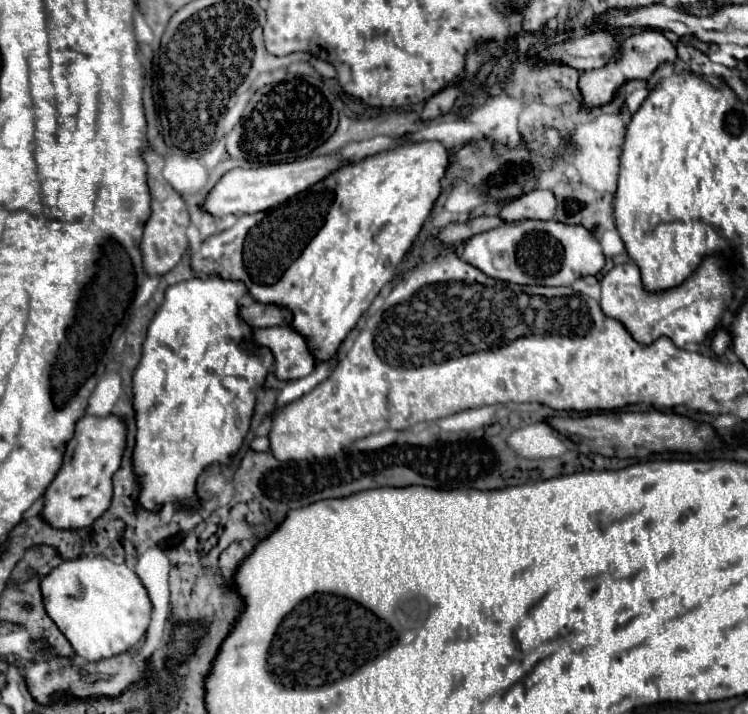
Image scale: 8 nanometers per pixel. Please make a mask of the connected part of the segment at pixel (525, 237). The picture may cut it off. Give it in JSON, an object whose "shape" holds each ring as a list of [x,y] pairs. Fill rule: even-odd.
{"shape":[[[519,221],[479,233],[465,243],[463,261],[485,275],[517,285],[573,285],[579,277],[597,275],[605,265],[599,241],[581,227],[561,225],[559,221]]]}

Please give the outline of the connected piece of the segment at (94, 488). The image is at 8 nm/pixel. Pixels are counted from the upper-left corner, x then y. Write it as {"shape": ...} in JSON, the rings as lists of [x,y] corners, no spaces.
{"shape":[[[85,415],[77,421],[73,439],[67,443],[63,467],[45,491],[45,501],[39,511],[41,519],[53,529],[83,529],[99,519],[111,505],[111,477],[121,467],[125,451],[125,425],[119,417]]]}

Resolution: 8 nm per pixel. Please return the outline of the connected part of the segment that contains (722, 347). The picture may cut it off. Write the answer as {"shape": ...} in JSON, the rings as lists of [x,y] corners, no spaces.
{"shape":[[[730,328],[728,329],[718,329],[712,338],[711,342],[711,349],[714,353],[716,353],[718,356],[723,356],[725,351],[731,347],[731,335],[730,334],[726,334],[729,333]]]}

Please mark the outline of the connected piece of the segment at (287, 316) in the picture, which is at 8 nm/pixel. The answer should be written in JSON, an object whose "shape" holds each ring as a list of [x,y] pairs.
{"shape":[[[259,301],[241,307],[241,317],[259,329],[275,327],[275,325],[291,325],[293,321],[291,309],[273,303],[259,303]]]}

